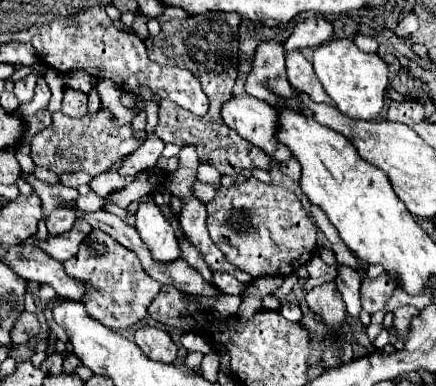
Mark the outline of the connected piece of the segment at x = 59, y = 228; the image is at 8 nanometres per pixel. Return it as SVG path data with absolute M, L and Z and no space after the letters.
M65 204L65 206L57 206L45 220L47 224L47 230L49 234L61 234L61 232L67 232L73 222L75 222L75 208L71 204Z

